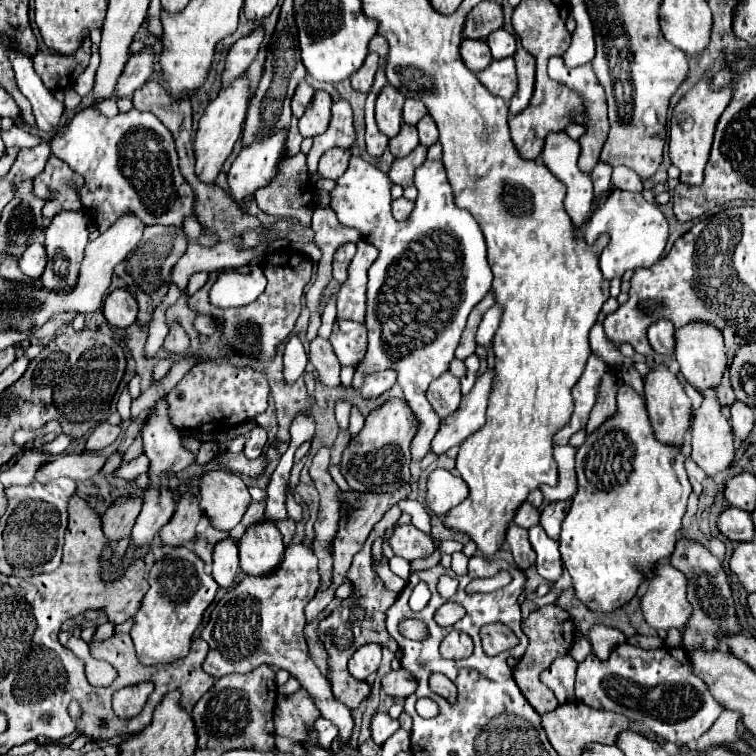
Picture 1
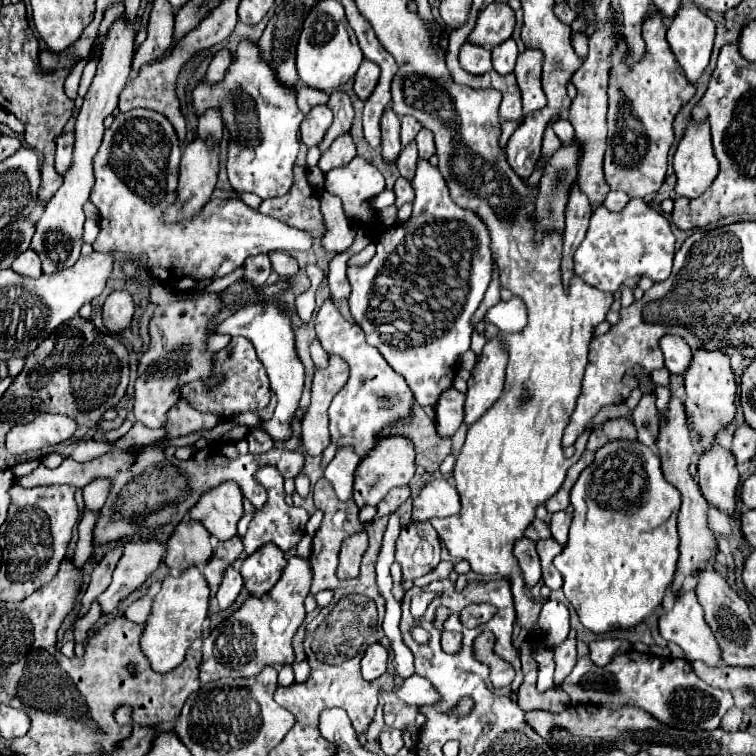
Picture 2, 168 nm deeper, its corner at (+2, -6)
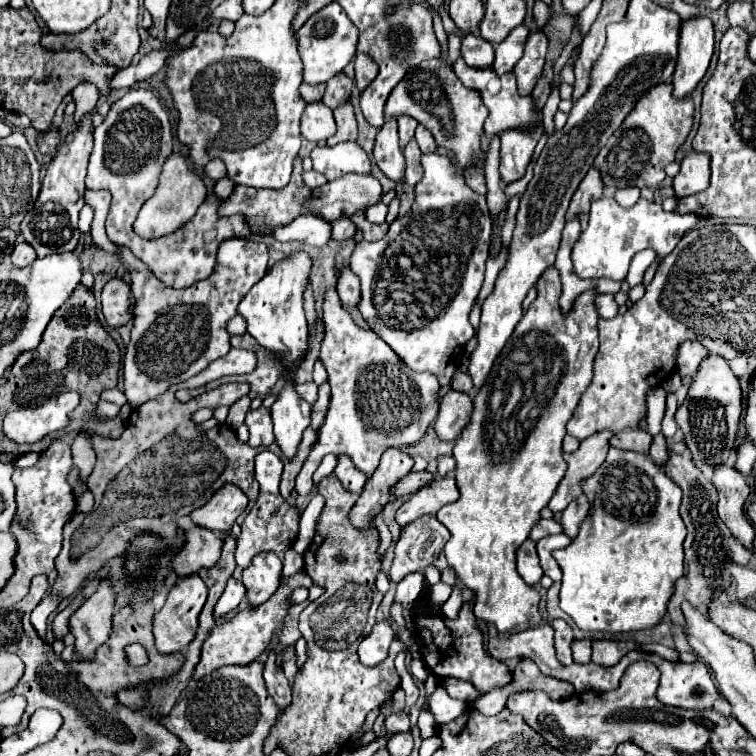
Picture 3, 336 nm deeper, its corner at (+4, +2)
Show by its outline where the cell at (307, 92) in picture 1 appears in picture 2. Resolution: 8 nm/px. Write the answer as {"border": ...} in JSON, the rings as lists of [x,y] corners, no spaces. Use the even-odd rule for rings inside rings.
{"border":[[[307,86],[297,88],[297,104],[303,114],[307,114],[317,104],[327,104],[327,100],[329,100],[327,92],[319,92],[319,90],[307,88]]]}

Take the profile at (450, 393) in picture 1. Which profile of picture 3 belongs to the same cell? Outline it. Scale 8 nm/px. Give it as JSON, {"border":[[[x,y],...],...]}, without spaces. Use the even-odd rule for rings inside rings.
{"border":[[[449,390],[439,404],[439,414],[435,420],[435,432],[441,440],[455,440],[467,426],[473,410],[473,402],[467,394]]]}

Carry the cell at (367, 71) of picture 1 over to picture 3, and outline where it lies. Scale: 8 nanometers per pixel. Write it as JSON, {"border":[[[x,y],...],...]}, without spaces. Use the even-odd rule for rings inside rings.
{"border":[[[359,52],[355,56],[355,82],[357,82],[357,88],[359,90],[365,90],[367,84],[375,80],[377,72],[379,72],[379,66],[375,64],[373,58],[369,58],[363,52]]]}

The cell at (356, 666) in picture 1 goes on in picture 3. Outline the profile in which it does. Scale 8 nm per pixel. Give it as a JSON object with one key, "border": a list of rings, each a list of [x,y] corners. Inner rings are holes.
{"border":[[[377,622],[369,636],[365,636],[359,644],[359,658],[365,666],[377,666],[387,658],[389,644],[393,642],[395,632],[389,622]]]}

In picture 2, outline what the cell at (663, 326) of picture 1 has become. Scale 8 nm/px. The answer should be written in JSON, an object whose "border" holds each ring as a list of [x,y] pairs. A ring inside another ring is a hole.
{"border":[[[663,336],[661,350],[663,350],[663,356],[665,356],[665,368],[671,374],[683,376],[683,372],[689,368],[691,358],[693,358],[693,350],[683,342],[683,338]]]}

